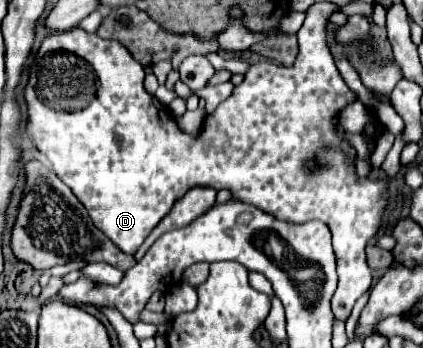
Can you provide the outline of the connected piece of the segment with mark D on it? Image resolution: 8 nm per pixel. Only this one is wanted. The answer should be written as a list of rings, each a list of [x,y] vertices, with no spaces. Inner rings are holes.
[[[74,28],[72,32],[64,32],[64,34],[56,34],[56,36],[48,36],[42,42],[40,48],[42,54],[42,62],[38,62],[38,68],[32,68],[30,74],[30,82],[26,86],[26,102],[28,102],[28,132],[32,134],[36,148],[48,156],[48,160],[54,164],[54,172],[56,176],[66,182],[68,188],[72,188],[72,192],[76,194],[76,198],[84,204],[84,208],[88,210],[94,226],[98,230],[102,230],[120,250],[124,250],[126,254],[134,254],[140,244],[146,240],[146,236],[156,228],[156,224],[164,218],[164,214],[168,214],[168,210],[172,210],[174,202],[180,200],[190,188],[196,186],[208,186],[214,190],[230,190],[232,196],[244,204],[252,204],[258,210],[264,210],[266,214],[272,214],[274,218],[280,218],[284,222],[292,222],[292,224],[304,224],[310,220],[320,220],[324,222],[330,232],[332,232],[332,246],[334,246],[334,254],[336,254],[336,262],[338,262],[338,288],[336,294],[332,298],[332,312],[338,320],[346,322],[346,318],[352,312],[354,302],[370,288],[372,284],[372,274],[370,274],[370,266],[366,262],[366,244],[370,238],[374,238],[382,226],[382,214],[388,206],[388,184],[382,180],[368,180],[368,178],[358,178],[356,176],[356,152],[354,148],[348,144],[348,140],[340,134],[340,112],[358,100],[358,96],[346,86],[346,82],[342,80],[340,74],[336,74],[336,66],[328,66],[328,68],[314,68],[314,66],[280,66],[274,64],[270,60],[260,60],[256,64],[250,66],[250,70],[244,76],[244,82],[240,86],[236,86],[234,94],[220,104],[212,114],[206,116],[200,132],[196,136],[186,134],[184,130],[180,130],[180,126],[176,124],[172,110],[166,108],[166,118],[164,118],[164,104],[148,94],[144,90],[144,66],[140,66],[140,62],[136,62],[128,50],[124,46],[120,46],[120,42],[108,42],[104,38],[100,38],[98,34],[88,34],[82,28]],[[74,52],[84,52],[84,58],[76,56]]]

